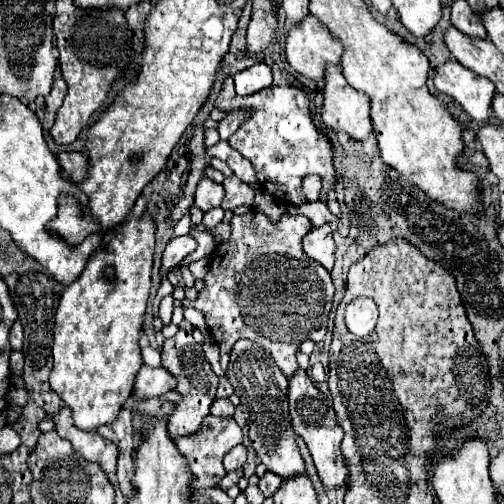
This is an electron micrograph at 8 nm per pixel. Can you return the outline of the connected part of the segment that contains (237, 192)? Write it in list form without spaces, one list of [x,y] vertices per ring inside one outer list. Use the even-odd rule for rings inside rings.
[[[236,176],[226,178],[222,184],[226,190],[226,196],[222,202],[224,210],[234,210],[238,206],[252,206],[254,204],[254,190],[248,184],[244,184],[242,180],[238,180]]]

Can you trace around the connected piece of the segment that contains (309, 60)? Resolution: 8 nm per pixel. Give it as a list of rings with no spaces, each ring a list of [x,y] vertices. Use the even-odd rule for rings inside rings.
[[[306,16],[298,26],[294,26],[290,32],[288,32],[288,38],[286,38],[286,60],[288,64],[302,76],[306,76],[308,80],[314,80],[314,82],[324,82],[324,68],[330,64],[340,64],[342,60],[342,52],[344,46],[340,44],[340,40],[336,36],[332,36],[328,32],[328,28],[324,28],[324,24],[320,24],[314,16]]]

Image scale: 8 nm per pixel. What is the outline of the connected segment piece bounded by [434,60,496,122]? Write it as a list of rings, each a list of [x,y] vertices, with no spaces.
[[[450,60],[436,70],[434,86],[440,94],[456,100],[474,120],[486,122],[490,118],[490,104],[496,90],[488,78],[482,78],[460,62]]]

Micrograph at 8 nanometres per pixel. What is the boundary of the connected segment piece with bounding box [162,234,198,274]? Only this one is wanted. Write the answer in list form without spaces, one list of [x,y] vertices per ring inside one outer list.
[[[186,234],[186,236],[178,236],[178,238],[172,238],[164,250],[164,256],[162,256],[162,274],[168,272],[170,268],[174,268],[184,256],[192,254],[196,250],[196,240]]]

